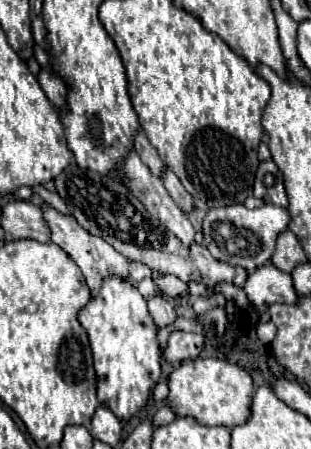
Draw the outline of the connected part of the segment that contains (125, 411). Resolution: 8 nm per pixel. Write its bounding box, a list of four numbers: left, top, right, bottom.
[78,275,162,421]

